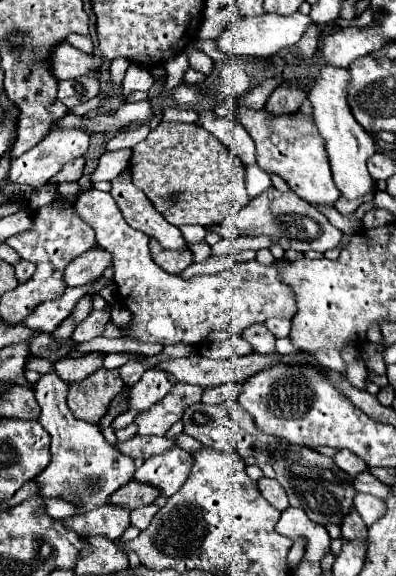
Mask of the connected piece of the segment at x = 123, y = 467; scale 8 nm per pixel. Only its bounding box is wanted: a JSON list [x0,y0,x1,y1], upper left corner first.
[34,373,136,515]

